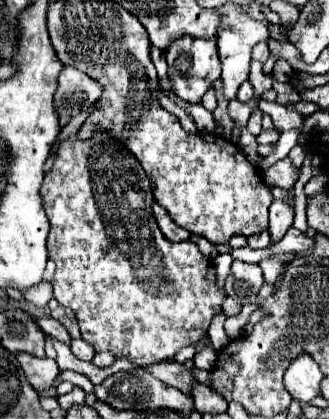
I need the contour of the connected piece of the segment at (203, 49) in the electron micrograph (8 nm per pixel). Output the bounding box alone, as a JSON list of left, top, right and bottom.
[166,36,220,104]

